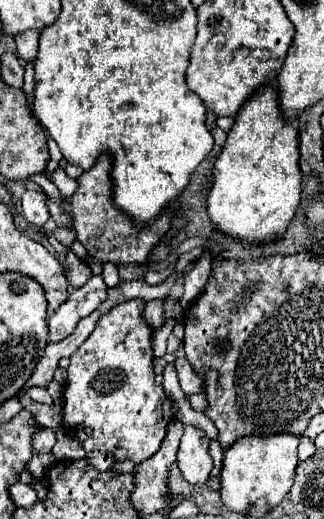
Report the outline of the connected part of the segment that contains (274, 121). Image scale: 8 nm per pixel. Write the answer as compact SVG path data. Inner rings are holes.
M266 83L254 91L254 97L248 97L236 115L236 123L226 135L226 143L214 165L214 185L208 193L210 219L222 233L246 239L250 243L264 243L282 237L302 199L302 171L298 165L298 127L286 121L274 83Z

